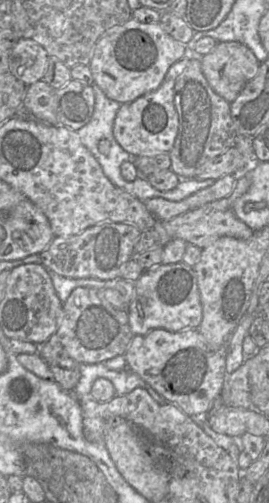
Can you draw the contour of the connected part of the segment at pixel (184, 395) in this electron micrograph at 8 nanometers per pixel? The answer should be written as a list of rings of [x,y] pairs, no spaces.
[[[153,329],[145,335],[134,335],[125,354],[127,368],[143,379],[154,391],[167,402],[177,406],[193,420],[207,416],[217,405],[226,375],[224,361],[227,346],[212,349],[198,329],[185,329],[169,332],[164,329]]]

